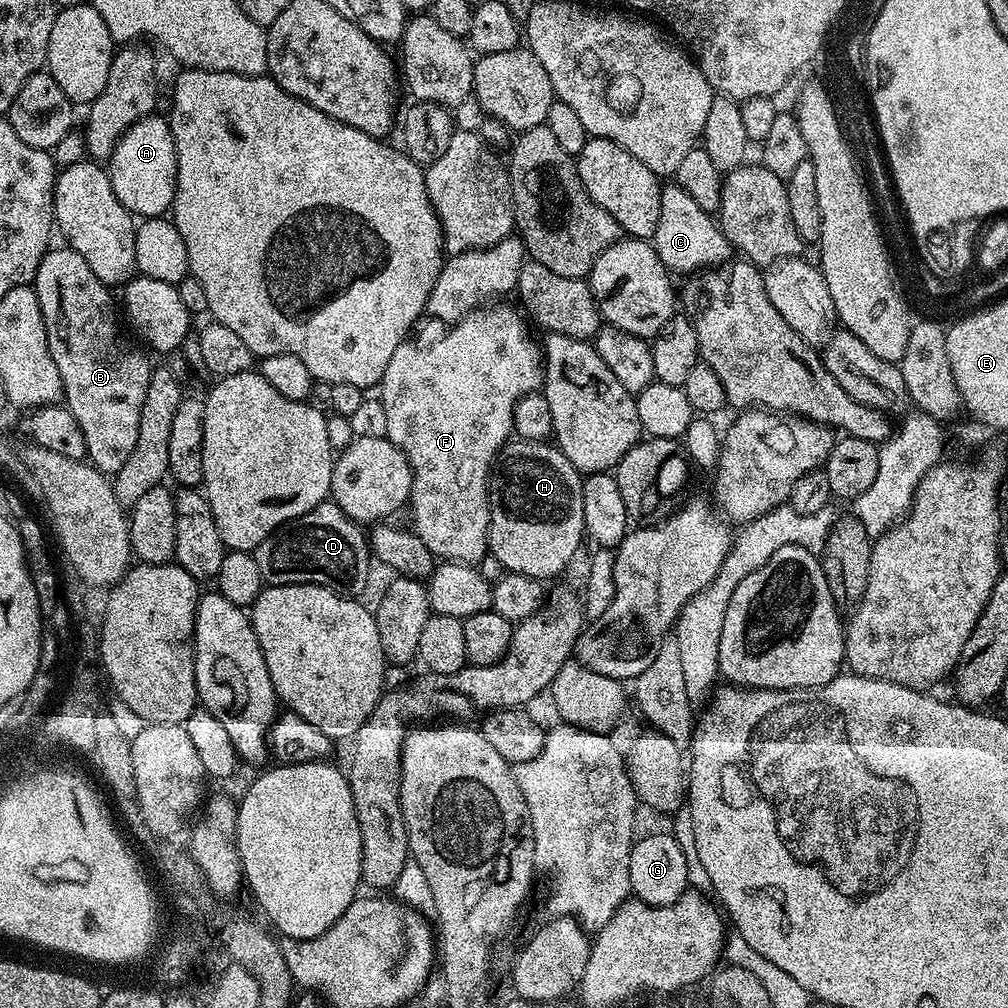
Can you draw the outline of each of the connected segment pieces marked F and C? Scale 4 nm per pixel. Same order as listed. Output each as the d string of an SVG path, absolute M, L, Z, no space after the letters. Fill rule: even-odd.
M508 302L477 308L451 325L441 340L425 348L415 348L412 342L400 344L378 385L384 403L383 435L402 449L412 467L410 509L416 523L414 531L433 557L444 562L476 566L489 555L488 478L497 452L513 435L514 406L526 394L541 391L544 382L541 345L528 337L525 317L504 303Z
M665 183L661 187L660 197L662 210L658 218L654 247L669 273L695 274L701 270L712 270L723 265L733 255L734 249L728 243L713 213L702 210L702 206L698 206L698 202L694 202L694 198L690 198L690 194L686 194L686 190L682 190L679 184Z

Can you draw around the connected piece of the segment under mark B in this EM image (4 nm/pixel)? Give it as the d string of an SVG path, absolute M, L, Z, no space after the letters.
M67 246L49 247L48 253L36 271L34 281L38 306L46 322L46 338L54 366L62 378L63 403L74 414L82 434L86 437L87 461L102 473L115 474L122 470L126 458L130 458L138 442L138 422L142 419L142 402L146 399L146 386L150 386L153 365L144 357L143 347L135 348L124 337L120 324L116 321L116 308L112 305L109 285L101 282L90 270L86 258Z

